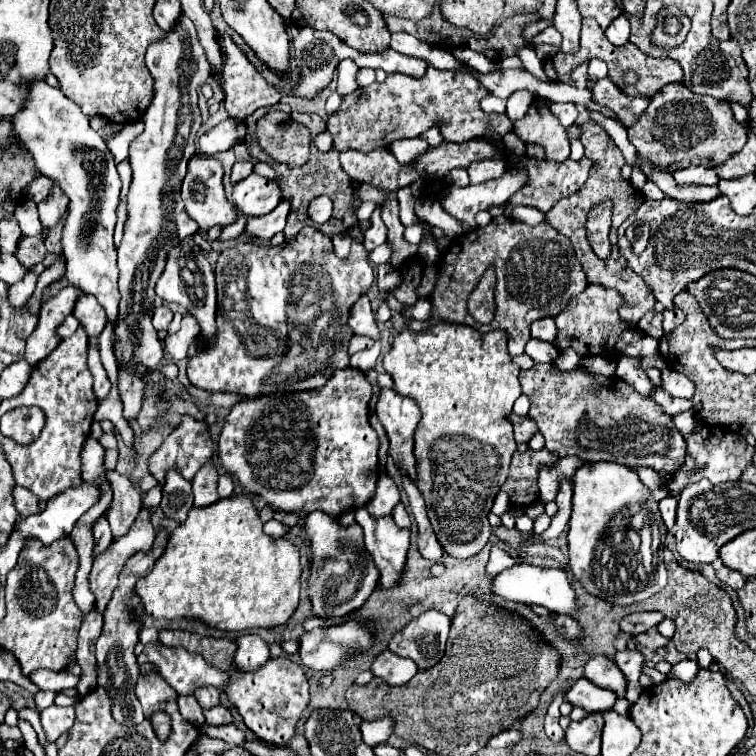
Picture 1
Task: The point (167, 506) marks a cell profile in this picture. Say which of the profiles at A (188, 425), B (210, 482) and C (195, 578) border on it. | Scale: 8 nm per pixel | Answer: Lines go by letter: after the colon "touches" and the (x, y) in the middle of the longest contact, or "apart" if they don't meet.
A: touches (164, 479)
B: touches (193, 493)
C: touches (187, 515)

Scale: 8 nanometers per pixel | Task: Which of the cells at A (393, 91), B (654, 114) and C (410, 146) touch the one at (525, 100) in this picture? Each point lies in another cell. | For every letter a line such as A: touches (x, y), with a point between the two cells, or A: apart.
A: touches (508, 118)
B: apart
C: apart

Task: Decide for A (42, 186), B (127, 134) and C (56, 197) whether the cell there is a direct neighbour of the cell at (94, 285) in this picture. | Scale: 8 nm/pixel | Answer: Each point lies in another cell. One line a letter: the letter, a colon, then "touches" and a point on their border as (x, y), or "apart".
A: touches (46, 176)
B: touches (110, 152)
C: touches (65, 195)

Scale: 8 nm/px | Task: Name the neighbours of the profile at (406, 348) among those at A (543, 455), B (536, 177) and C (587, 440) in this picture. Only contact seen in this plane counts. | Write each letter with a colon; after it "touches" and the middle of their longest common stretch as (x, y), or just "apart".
A: touches (508, 470)
B: apart
C: touches (519, 382)

